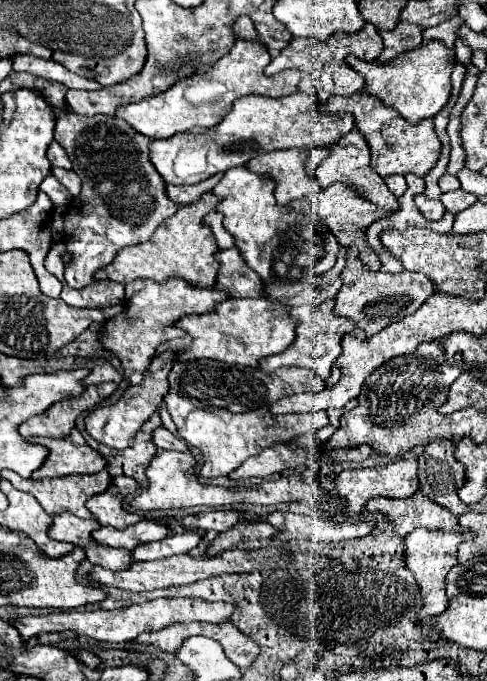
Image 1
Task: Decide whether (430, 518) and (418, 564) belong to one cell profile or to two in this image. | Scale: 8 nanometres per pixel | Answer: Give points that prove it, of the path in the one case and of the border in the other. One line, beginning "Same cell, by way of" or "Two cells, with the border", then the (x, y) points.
Two cells, with the border (403, 538), (420, 527), (430, 531), (454, 533), (459, 533), (462, 529)

